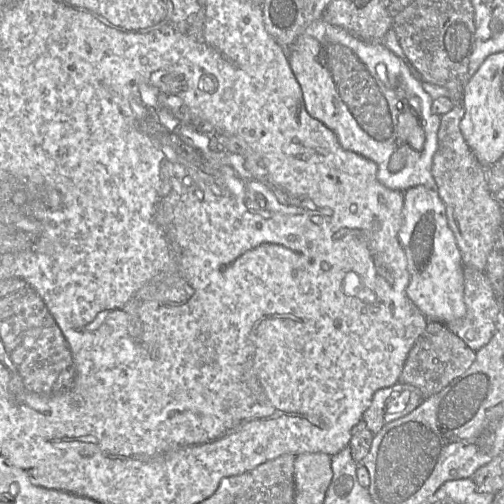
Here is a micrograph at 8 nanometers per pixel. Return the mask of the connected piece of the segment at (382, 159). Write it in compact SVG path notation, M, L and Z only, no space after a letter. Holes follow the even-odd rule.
M321 18L311 23L298 36L287 51L287 58L301 87L303 102L309 115L332 130L342 148L374 161L378 166L377 179L381 184L402 193L419 185L436 190L437 186L431 169L433 157L438 149L438 130L441 116L432 113L433 99L411 74L408 66L383 42L365 42ZM407 102L418 116L424 131L424 145L421 151L402 144L402 138L398 137L399 115L403 110L402 105Z

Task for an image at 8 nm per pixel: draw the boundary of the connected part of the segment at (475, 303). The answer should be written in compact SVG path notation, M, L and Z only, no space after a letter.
M464 265L463 274L466 313L464 317L460 319L444 323L454 334L460 337L468 347L477 352L491 340L499 327L501 323L501 308L485 272Z

